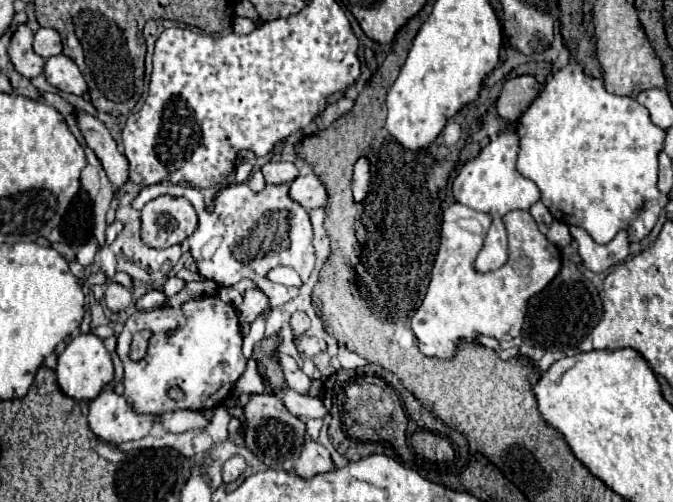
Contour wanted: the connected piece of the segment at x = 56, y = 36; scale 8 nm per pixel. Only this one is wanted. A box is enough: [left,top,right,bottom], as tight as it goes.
[34,27,62,59]

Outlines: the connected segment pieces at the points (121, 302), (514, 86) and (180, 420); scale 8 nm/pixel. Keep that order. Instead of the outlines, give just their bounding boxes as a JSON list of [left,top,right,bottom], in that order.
[[104,283,132,311],[498,75,540,123],[160,411,210,433]]

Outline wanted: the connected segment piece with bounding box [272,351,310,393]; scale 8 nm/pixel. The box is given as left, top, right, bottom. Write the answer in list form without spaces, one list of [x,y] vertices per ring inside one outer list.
[[[274,351],[272,355],[274,355],[274,359],[278,359],[278,363],[282,367],[282,373],[286,377],[288,387],[294,389],[294,391],[298,391],[298,393],[308,393],[310,379],[302,373],[302,369],[298,367],[296,359],[290,357],[290,355],[286,355],[286,353],[282,353],[282,351]]]

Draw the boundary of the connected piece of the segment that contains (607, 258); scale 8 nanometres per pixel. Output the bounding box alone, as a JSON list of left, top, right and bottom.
[570,227,628,273]

